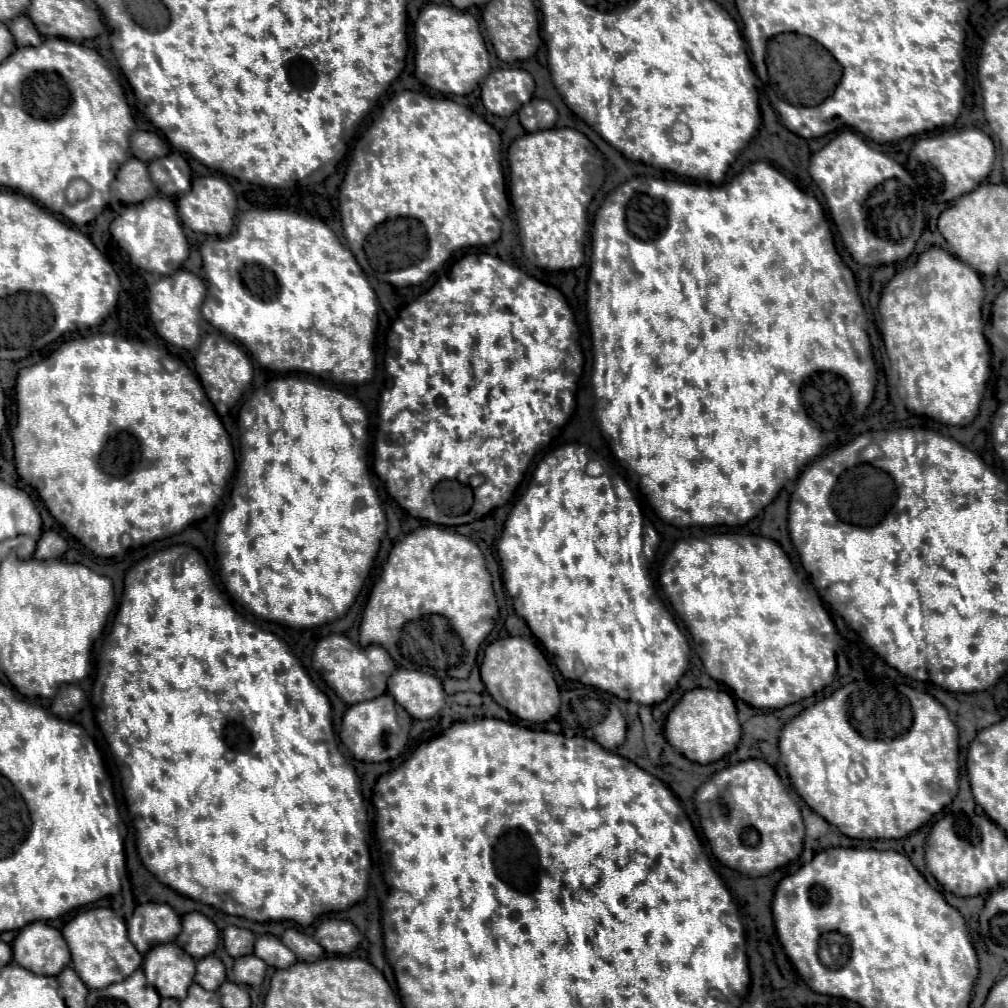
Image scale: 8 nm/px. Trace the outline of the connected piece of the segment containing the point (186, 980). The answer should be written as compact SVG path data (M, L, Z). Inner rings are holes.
M157 944L145 954L143 972L161 998L183 1000L195 976L195 960L177 944Z

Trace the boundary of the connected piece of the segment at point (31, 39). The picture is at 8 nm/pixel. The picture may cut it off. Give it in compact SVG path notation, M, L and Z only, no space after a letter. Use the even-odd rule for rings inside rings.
M25 14L17 16L15 20L11 20L9 22L9 30L15 36L15 44L17 46L37 46L37 44L43 42L41 34L37 32L33 22Z

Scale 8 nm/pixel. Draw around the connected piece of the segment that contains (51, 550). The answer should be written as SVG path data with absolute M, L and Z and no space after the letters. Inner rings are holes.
M49 530L41 536L39 544L37 544L37 550L35 550L35 556L37 560L51 560L51 558L63 558L67 550L67 542L63 540L63 536L59 536L57 532Z

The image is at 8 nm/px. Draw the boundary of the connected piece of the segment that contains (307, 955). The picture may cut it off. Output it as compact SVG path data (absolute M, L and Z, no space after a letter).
M287 928L281 936L281 942L297 956L297 960L301 962L315 962L319 958L325 956L323 948L307 934L295 930L295 928Z

